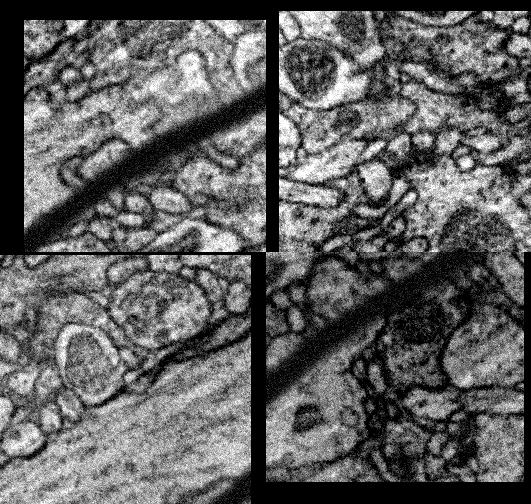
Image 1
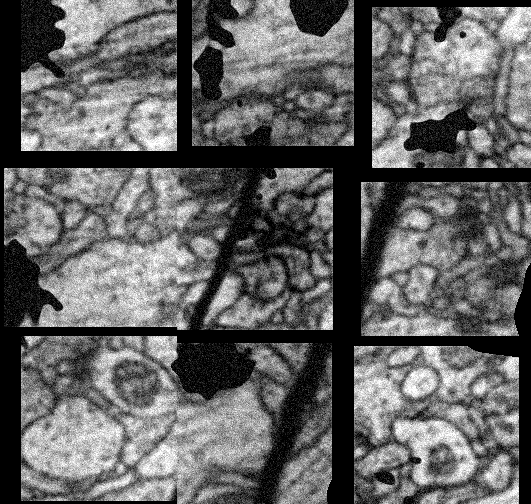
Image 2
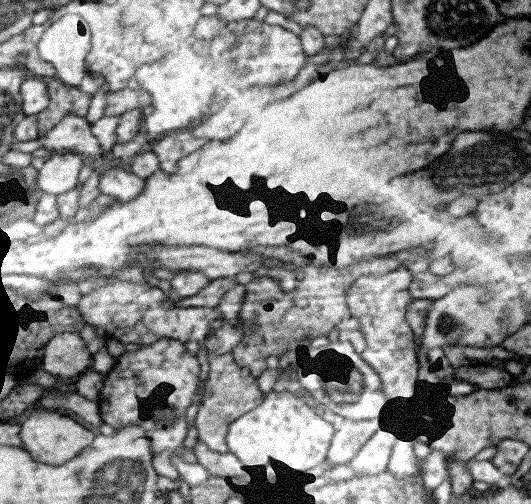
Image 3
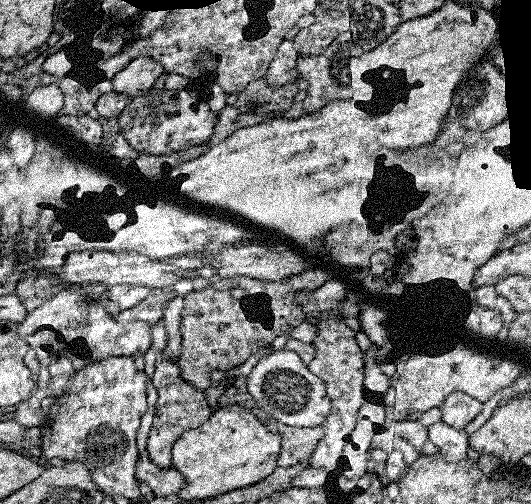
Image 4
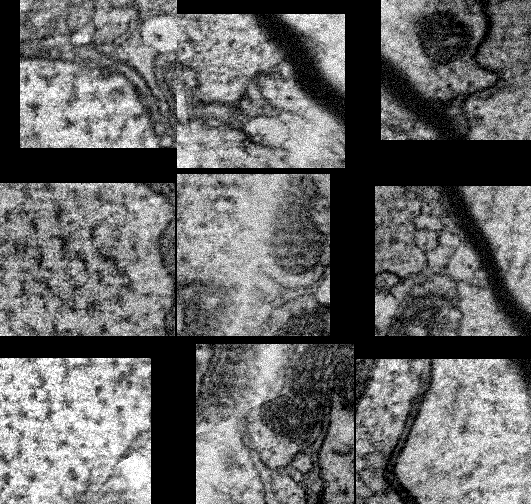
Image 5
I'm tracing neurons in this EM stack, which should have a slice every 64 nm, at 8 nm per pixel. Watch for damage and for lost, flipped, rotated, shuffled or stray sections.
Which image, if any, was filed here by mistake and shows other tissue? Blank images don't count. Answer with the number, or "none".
5

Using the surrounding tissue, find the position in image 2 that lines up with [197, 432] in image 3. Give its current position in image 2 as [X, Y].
[512, 111]

